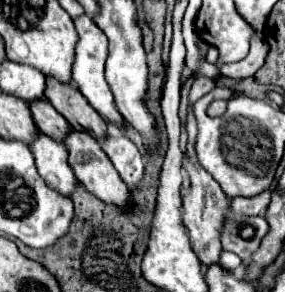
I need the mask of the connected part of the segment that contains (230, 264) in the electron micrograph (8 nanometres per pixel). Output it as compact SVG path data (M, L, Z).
M222 252L222 256L220 256L220 266L222 266L222 270L234 272L240 264L242 264L242 260L240 260L236 254L232 254L232 252Z

